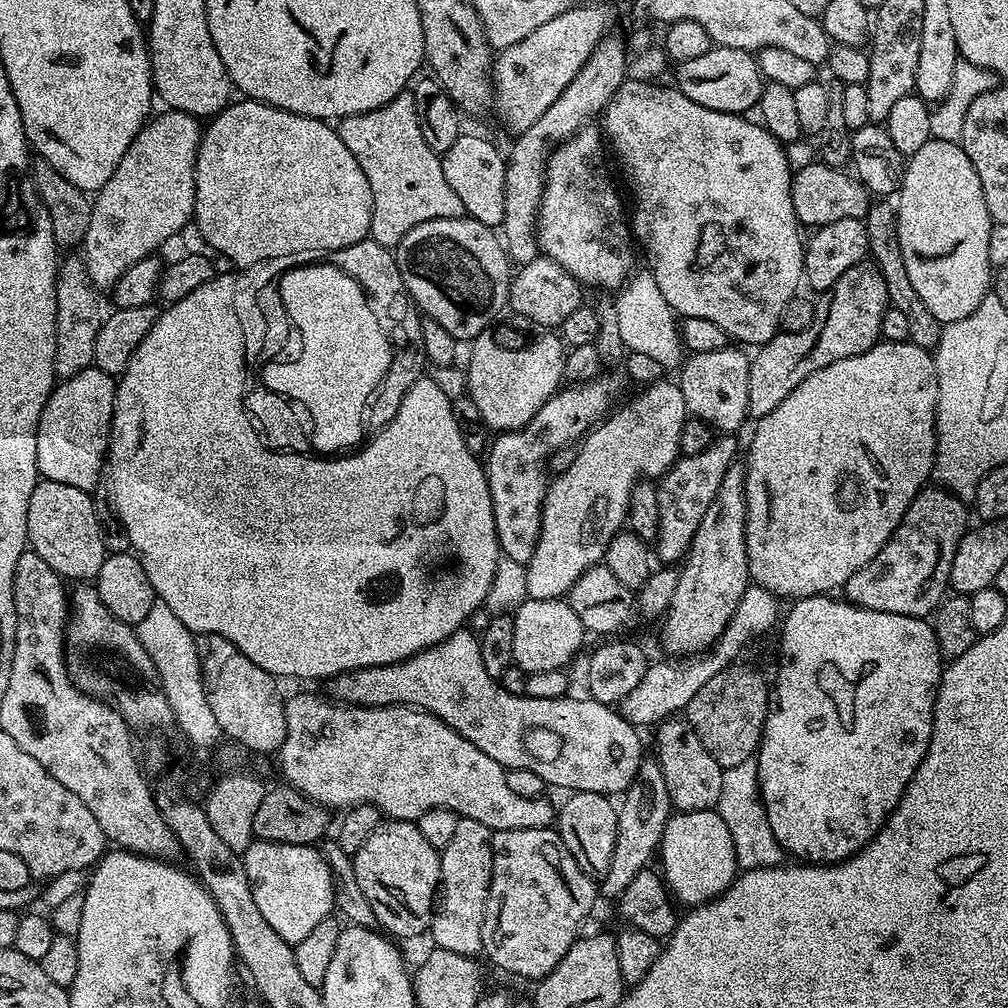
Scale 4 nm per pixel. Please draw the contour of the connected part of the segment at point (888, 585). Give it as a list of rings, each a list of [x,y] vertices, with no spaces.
[[[932,487],[920,489],[886,546],[882,546],[862,570],[850,574],[842,589],[843,599],[848,603],[866,610],[921,618],[931,617],[940,607],[949,587],[948,575],[950,562],[954,562],[954,550],[958,550],[958,542],[970,527],[970,508],[947,488]]]

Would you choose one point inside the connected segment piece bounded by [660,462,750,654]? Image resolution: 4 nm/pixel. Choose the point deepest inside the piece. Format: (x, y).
(713, 576)

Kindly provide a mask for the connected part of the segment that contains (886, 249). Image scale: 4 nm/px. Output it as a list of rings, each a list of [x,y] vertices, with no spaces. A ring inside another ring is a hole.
[[[888,202],[869,203],[868,212],[864,215],[863,221],[868,235],[868,256],[886,282],[889,305],[898,309],[906,317],[906,323],[910,329],[908,340],[923,348],[935,349],[942,325],[938,318],[934,318],[934,314],[930,314],[930,310],[926,310],[922,298],[918,298],[918,293],[906,274],[906,262],[902,262],[902,246],[898,242],[895,207]]]

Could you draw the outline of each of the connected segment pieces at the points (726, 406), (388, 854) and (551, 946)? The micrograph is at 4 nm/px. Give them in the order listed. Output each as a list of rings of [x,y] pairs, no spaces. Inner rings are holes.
[[[729,346],[689,355],[678,372],[682,398],[686,398],[689,413],[695,419],[705,420],[709,428],[720,434],[739,433],[738,430],[743,426],[744,420],[749,419],[746,382],[750,356],[749,353],[739,352],[744,350],[735,347]]]
[[[385,819],[374,830],[374,834],[370,834],[366,842],[362,842],[362,846],[352,857],[354,874],[358,878],[362,894],[366,894],[370,902],[370,910],[374,910],[376,924],[385,933],[393,937],[420,936],[431,929],[434,901],[440,886],[440,855],[437,848],[430,846],[430,842],[422,838],[422,830],[418,830],[416,823],[411,820]]]
[[[555,827],[539,828],[538,830],[502,830],[501,832],[492,832],[492,876],[488,880],[488,896],[485,898],[485,916],[482,918],[482,942],[483,955],[488,955],[488,960],[492,964],[497,964],[504,972],[509,972],[512,976],[525,976],[531,982],[539,982],[543,976],[550,974],[558,962],[570,950],[570,946],[581,935],[580,927],[584,924],[584,919],[592,912],[592,907],[598,901],[598,884],[587,872],[582,871],[578,862],[574,862],[574,854],[566,850],[559,832]]]

